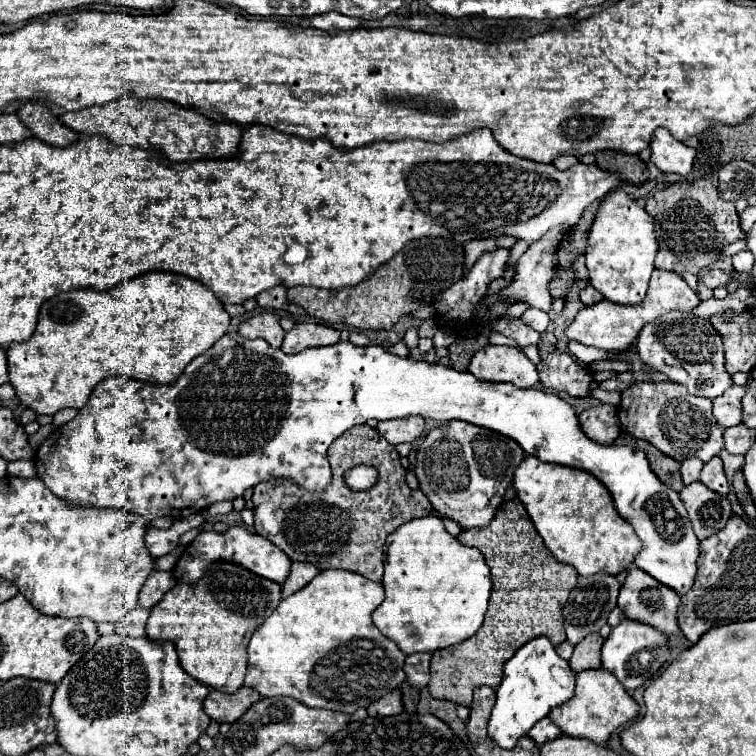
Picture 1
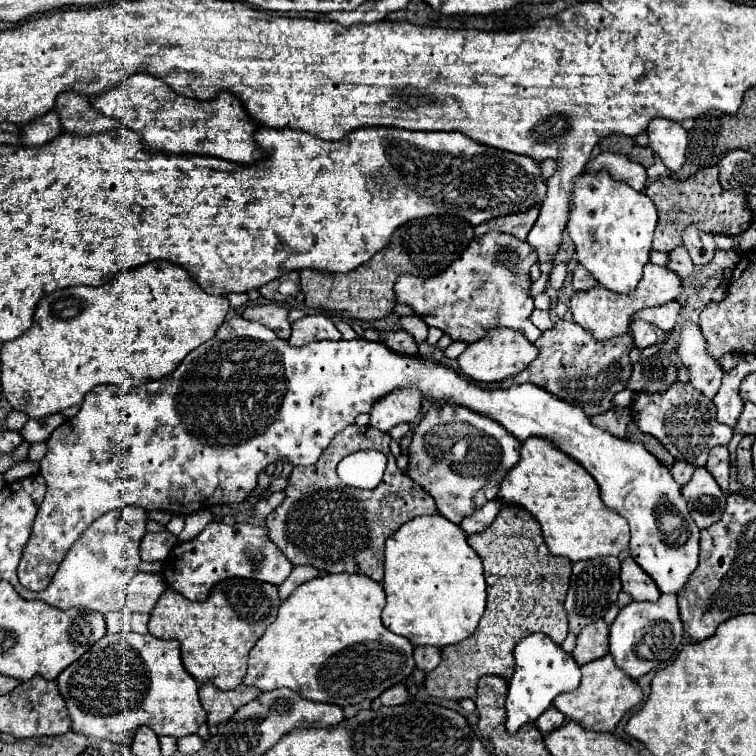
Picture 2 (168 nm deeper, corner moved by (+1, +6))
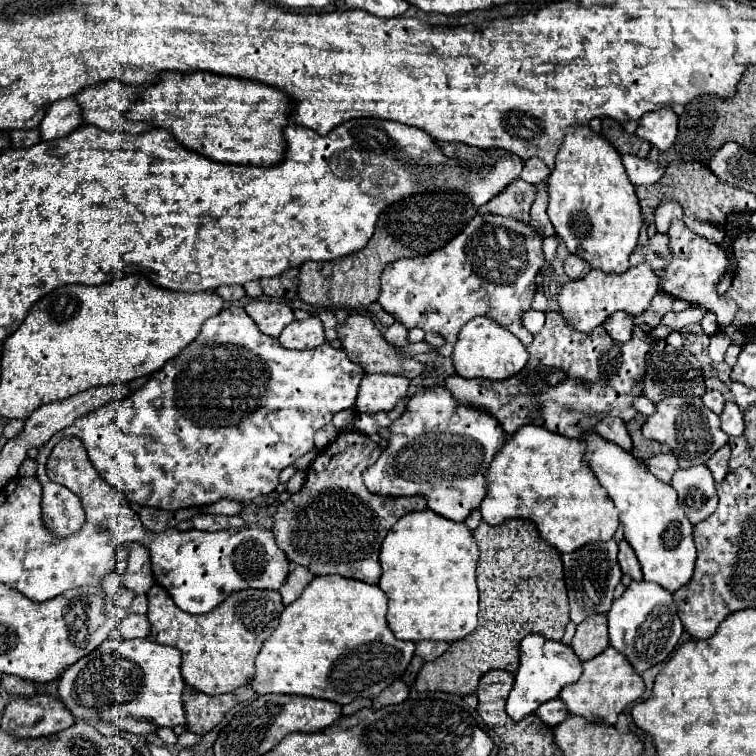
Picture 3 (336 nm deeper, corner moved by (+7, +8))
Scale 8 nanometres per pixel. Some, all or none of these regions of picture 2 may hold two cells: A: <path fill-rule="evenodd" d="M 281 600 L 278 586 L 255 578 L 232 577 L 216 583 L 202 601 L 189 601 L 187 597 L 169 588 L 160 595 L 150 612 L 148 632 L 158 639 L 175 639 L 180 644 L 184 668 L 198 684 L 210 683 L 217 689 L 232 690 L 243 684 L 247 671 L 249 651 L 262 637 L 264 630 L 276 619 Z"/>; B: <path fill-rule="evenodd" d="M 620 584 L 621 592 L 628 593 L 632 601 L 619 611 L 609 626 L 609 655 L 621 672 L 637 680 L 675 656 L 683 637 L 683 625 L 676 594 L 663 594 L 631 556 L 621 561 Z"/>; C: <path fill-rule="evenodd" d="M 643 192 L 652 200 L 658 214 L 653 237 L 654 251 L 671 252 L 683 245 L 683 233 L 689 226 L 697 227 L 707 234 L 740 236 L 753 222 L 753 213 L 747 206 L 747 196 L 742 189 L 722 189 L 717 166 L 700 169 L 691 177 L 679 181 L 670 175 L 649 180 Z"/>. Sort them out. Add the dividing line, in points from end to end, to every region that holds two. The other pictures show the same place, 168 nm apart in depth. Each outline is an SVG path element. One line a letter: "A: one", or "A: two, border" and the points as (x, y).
A: one
B: two, border (663, 594), (654, 602), (632, 601)
C: one

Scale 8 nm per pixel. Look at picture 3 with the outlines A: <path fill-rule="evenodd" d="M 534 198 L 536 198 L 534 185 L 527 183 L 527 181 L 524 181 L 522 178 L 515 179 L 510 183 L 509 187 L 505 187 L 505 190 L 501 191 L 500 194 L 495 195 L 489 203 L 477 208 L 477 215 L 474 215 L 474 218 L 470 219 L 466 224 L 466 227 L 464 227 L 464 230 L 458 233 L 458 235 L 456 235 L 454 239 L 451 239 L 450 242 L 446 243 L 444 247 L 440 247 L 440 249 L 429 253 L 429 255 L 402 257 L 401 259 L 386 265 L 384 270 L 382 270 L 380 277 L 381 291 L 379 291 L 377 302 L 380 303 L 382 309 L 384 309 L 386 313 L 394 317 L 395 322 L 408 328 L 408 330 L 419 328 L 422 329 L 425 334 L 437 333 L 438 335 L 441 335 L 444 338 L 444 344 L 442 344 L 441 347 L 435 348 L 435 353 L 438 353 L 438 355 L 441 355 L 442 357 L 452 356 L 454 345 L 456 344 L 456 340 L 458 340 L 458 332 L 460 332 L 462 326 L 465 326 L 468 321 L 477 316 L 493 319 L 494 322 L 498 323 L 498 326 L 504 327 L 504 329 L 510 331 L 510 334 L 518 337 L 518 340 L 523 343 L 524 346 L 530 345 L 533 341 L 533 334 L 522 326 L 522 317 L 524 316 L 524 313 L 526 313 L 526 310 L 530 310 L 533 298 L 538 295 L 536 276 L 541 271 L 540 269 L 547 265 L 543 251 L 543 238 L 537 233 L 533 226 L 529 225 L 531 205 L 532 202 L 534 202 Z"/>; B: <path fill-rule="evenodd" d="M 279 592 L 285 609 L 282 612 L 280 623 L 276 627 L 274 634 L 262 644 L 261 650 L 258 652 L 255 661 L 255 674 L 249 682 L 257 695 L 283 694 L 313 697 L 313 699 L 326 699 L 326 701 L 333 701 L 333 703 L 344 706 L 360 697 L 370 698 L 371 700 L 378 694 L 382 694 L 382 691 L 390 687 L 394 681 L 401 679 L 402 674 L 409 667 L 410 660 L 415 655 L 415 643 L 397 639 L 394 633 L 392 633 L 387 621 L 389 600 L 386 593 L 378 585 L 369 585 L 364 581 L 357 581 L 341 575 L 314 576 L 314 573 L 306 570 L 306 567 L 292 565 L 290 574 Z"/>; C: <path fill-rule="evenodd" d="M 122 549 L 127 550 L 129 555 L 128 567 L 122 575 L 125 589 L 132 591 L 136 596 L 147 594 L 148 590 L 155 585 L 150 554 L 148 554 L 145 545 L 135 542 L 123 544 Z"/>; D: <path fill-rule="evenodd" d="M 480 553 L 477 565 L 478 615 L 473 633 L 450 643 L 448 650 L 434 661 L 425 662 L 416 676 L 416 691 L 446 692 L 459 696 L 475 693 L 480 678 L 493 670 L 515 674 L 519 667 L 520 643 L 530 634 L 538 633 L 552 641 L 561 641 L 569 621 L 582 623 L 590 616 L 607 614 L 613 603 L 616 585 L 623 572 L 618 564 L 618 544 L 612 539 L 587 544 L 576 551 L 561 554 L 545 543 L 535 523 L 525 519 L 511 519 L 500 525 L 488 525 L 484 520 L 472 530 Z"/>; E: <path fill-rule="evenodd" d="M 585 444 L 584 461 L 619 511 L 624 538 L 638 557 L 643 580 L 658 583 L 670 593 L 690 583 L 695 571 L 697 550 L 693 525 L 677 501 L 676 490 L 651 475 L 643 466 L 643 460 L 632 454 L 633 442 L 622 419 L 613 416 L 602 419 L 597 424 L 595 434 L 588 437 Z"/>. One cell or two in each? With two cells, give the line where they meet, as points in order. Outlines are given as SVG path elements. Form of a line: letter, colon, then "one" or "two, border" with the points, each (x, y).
A: two, border (477, 214), (492, 212), (503, 216), (512, 216), (528, 223)
B: two, border (315, 576), (302, 593), (285, 606)
C: one
D: two, border (561, 554), (562, 576), (568, 600), (568, 615), (571, 619)
E: two, border (595, 434), (613, 443), (630, 452)

